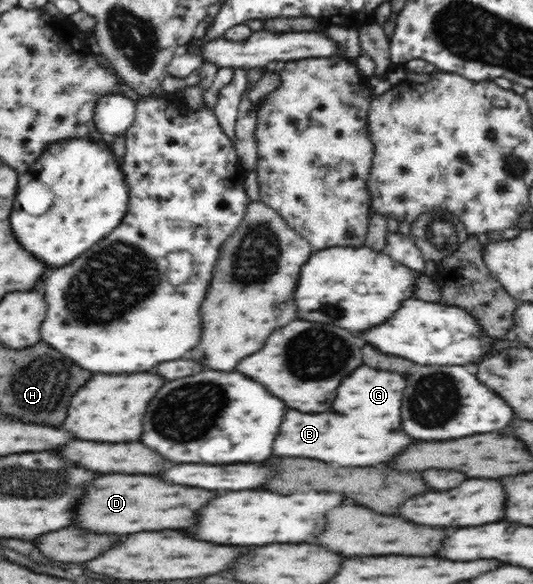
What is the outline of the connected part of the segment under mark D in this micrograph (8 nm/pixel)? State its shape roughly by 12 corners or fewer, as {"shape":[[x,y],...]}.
{"shape":[[153,476],[89,486],[79,524],[103,534],[185,530],[217,496]]}

